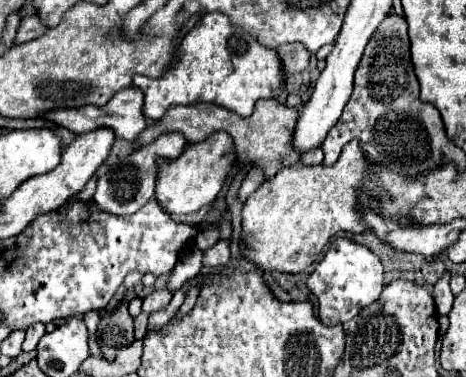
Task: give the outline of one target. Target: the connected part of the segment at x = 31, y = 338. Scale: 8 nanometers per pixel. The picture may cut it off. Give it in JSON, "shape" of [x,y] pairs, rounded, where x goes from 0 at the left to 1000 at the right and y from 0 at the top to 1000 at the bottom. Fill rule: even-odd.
{"shape":[[[90,857],[69,862],[69,867],[56,878],[56,905],[52,905],[52,915],[47,915],[47,931],[73,931],[94,883],[99,883],[99,867],[94,867]]]}

